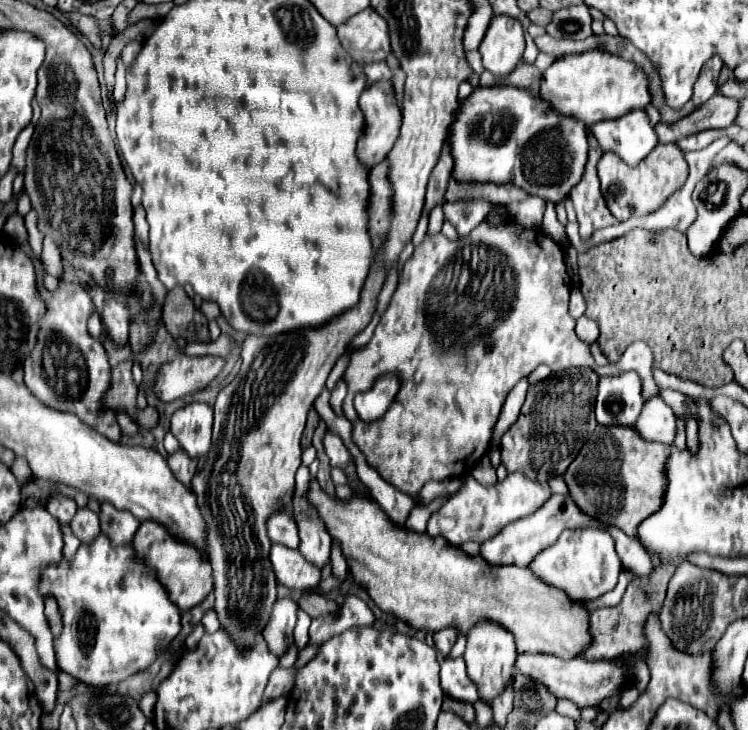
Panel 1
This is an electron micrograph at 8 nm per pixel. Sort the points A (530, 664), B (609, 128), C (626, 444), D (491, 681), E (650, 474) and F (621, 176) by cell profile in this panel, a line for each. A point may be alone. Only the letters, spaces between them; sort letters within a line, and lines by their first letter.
A
B
C E
D
F

